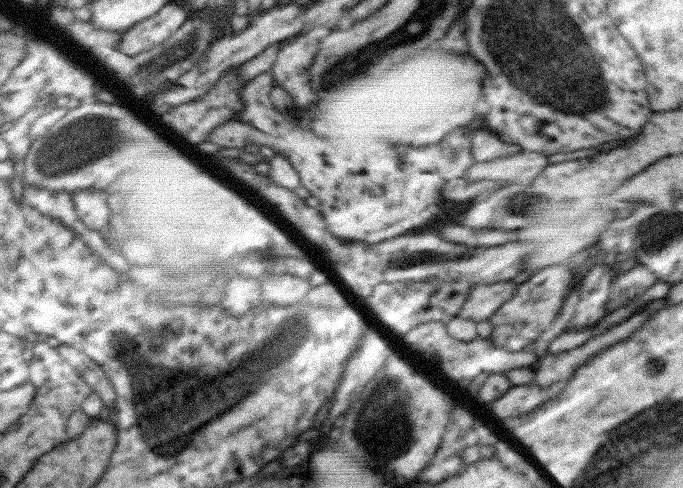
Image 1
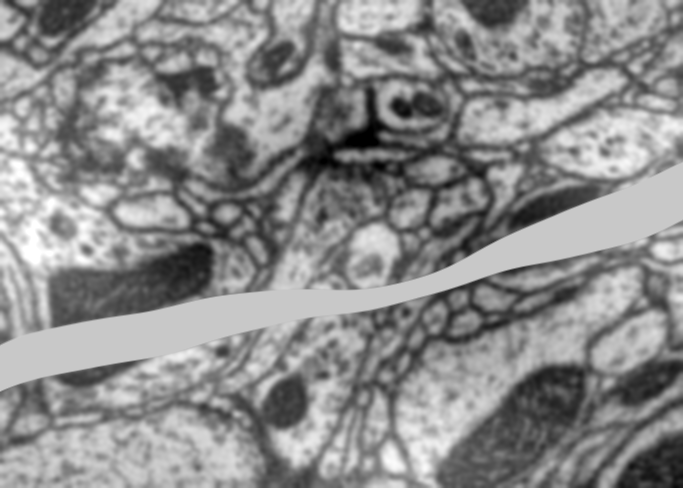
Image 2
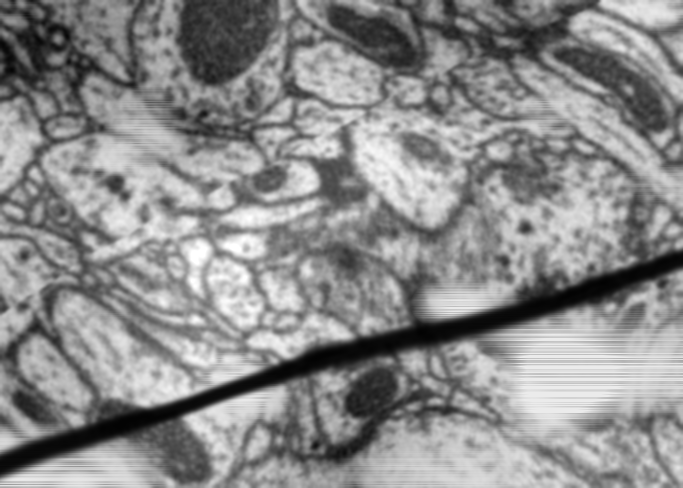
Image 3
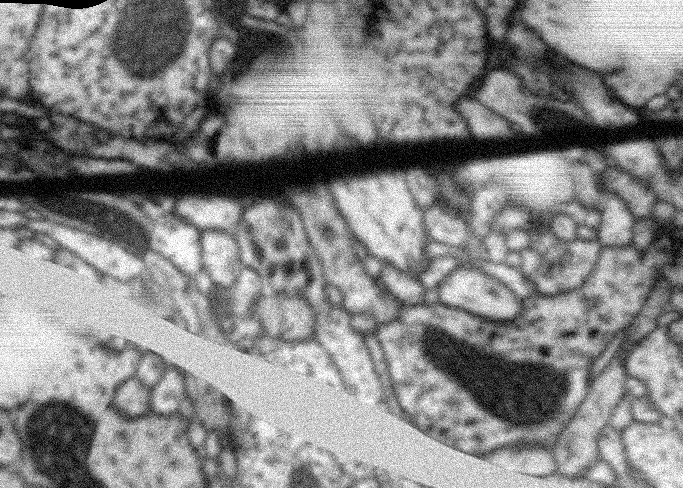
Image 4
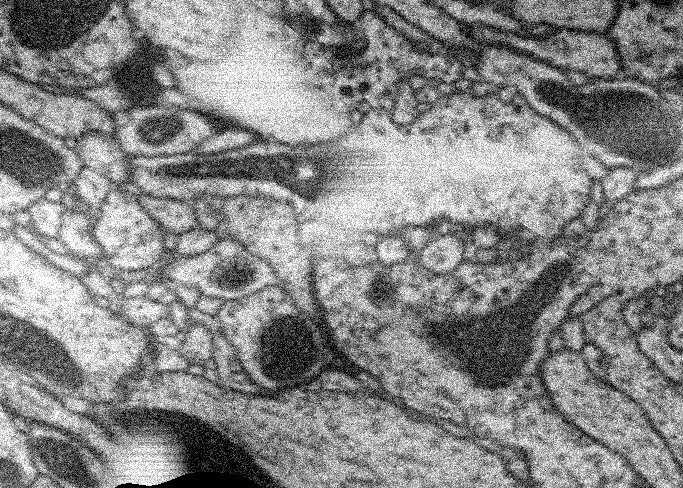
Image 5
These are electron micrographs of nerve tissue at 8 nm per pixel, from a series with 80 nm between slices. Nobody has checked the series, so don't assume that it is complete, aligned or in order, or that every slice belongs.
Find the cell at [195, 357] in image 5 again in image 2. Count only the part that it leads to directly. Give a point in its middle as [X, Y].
[378, 424]

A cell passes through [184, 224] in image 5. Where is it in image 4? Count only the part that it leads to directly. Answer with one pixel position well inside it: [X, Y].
[219, 257]

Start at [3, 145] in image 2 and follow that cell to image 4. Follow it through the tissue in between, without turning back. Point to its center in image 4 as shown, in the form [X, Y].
[616, 225]

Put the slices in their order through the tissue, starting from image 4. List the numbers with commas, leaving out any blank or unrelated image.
4, 2, 3, 1, 5

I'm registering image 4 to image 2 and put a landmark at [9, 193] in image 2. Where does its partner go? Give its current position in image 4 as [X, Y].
[614, 293]

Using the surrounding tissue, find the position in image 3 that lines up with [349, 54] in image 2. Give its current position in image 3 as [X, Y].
[351, 138]

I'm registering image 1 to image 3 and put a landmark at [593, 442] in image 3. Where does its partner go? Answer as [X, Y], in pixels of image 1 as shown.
[158, 467]

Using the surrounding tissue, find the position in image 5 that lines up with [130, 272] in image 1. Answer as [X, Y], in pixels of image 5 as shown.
[578, 237]

